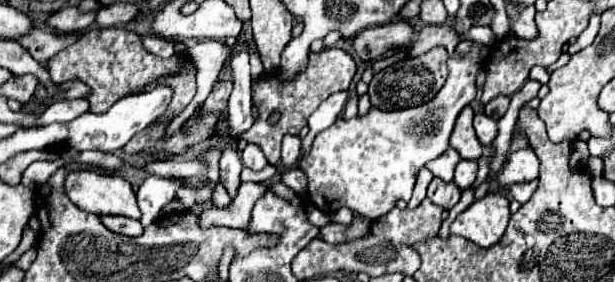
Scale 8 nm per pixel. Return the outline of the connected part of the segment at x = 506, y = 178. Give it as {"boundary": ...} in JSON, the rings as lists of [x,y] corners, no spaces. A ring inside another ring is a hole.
{"boundary":[[[526,148],[526,150],[518,150],[514,154],[510,154],[508,164],[504,166],[504,170],[498,176],[498,182],[502,186],[514,184],[514,182],[530,182],[538,178],[538,156]]]}

